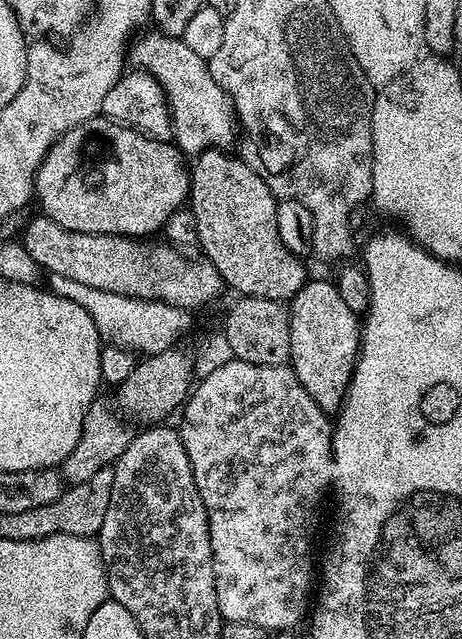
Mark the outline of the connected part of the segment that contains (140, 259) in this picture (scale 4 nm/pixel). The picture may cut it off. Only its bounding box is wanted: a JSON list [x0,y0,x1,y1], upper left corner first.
[21,217,225,309]

